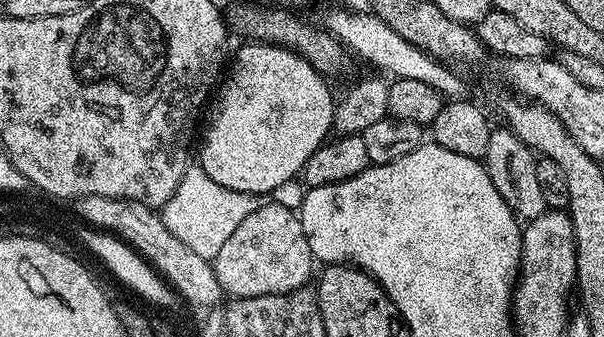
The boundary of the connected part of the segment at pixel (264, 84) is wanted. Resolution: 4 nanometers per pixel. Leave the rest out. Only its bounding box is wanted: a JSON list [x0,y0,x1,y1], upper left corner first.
[198,41,337,197]

